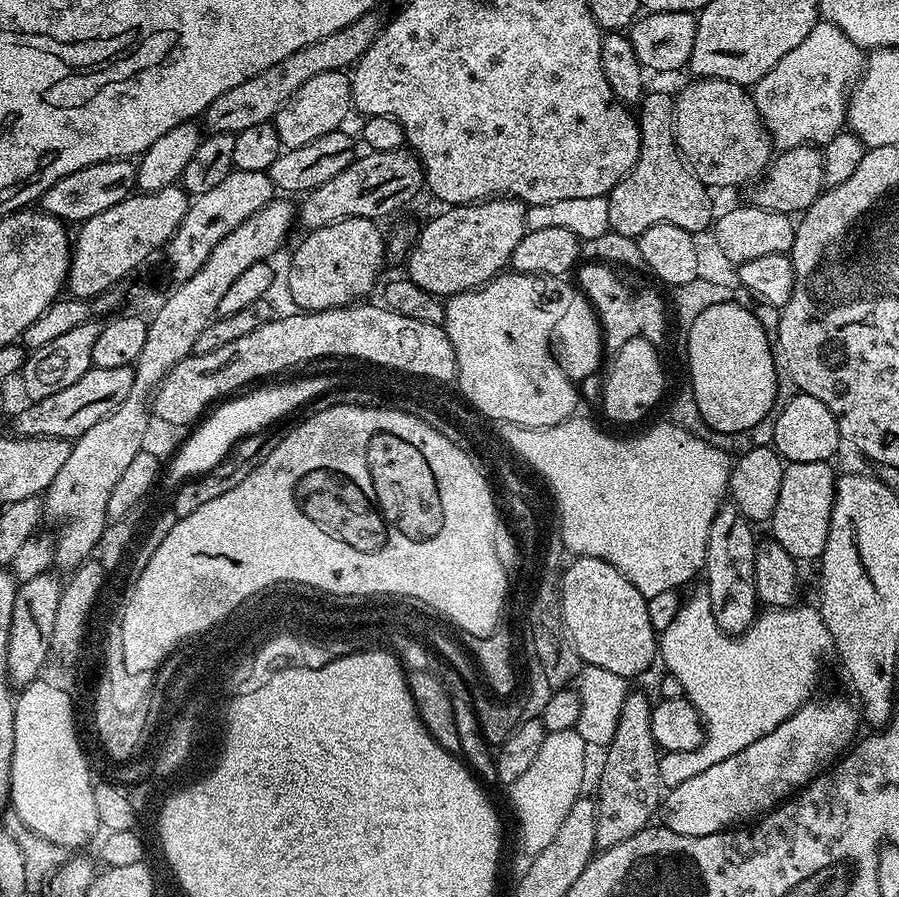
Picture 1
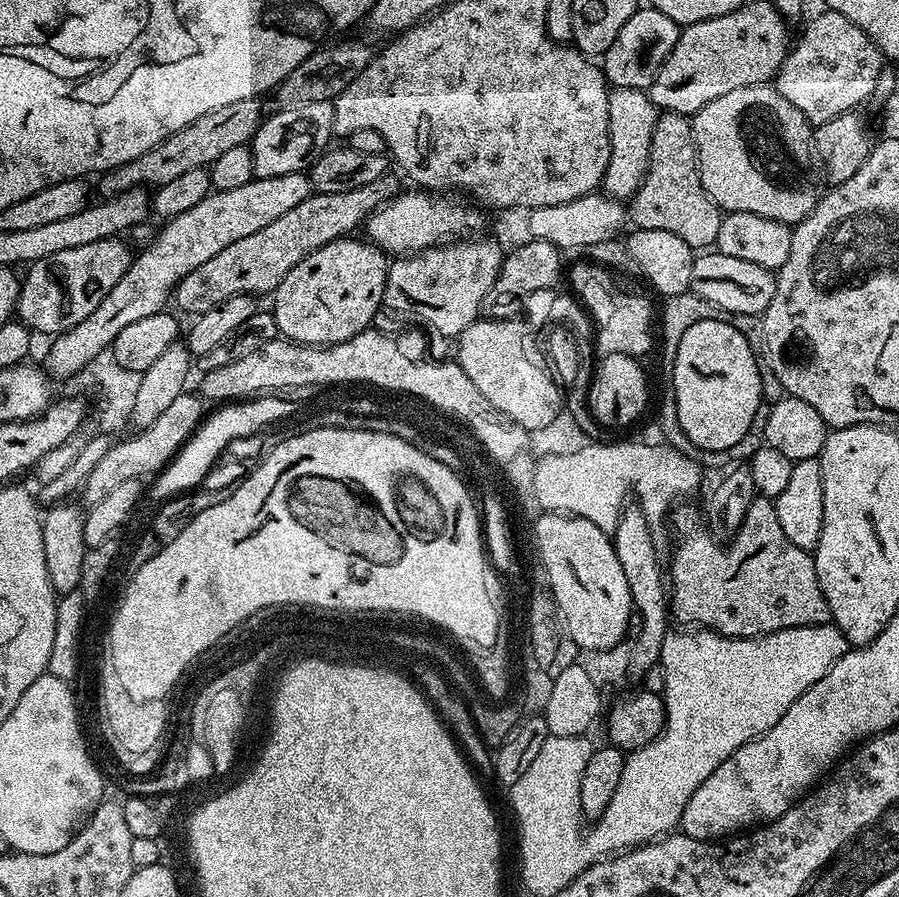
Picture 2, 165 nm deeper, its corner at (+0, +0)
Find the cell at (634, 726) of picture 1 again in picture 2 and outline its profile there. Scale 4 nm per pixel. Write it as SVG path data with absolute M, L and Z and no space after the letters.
M632 502L621 508L620 517L616 523L615 532L611 533L612 545L618 554L618 563L622 565L622 570L626 573L626 582L630 586L630 598L632 607L640 613L640 625L642 631L638 635L631 637L629 648L629 670L628 676L642 678L650 666L660 663L662 654L662 642L666 642L670 631L670 596L666 591L666 576L660 573L660 558L656 554L656 544L652 541L653 525L646 518L646 514L641 510L640 505Z

